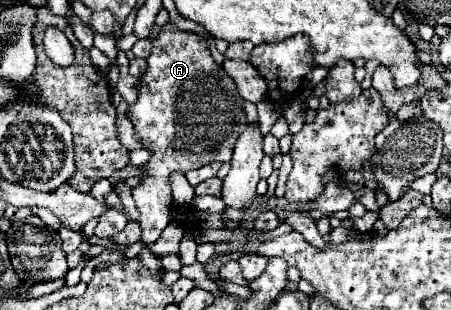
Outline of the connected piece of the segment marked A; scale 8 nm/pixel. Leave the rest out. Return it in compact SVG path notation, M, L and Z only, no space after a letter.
M167 22L157 34L157 38L153 40L153 50L147 58L147 72L139 80L139 96L137 102L131 106L131 122L135 126L135 132L139 140L143 140L149 150L153 150L153 158L147 164L143 164L143 170L147 172L145 180L137 188L133 188L133 198L139 210L139 224L143 228L143 238L141 238L143 246L151 246L171 222L167 212L167 206L171 202L171 188L169 188L171 172L187 172L193 168L201 168L213 160L221 160L221 162L231 160L233 144L245 126L245 112L241 104L243 98L239 96L235 82L213 60L205 42L197 34L183 32L171 22Z

